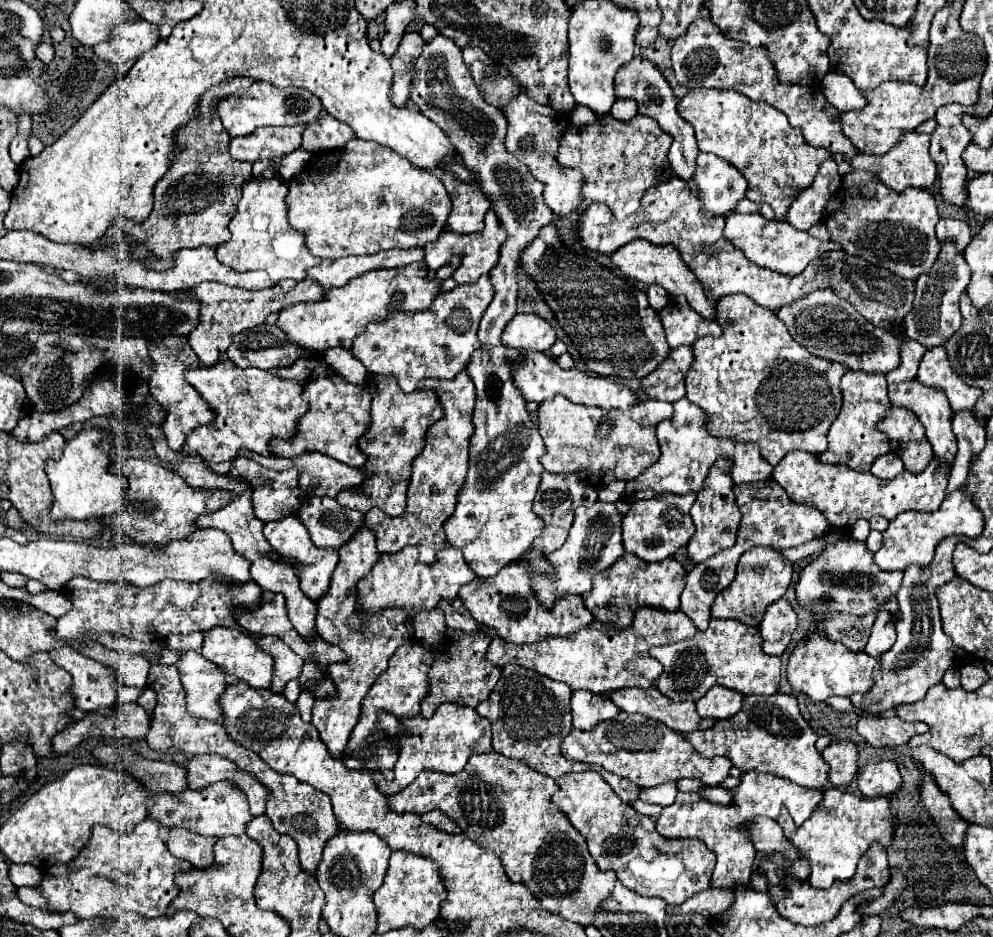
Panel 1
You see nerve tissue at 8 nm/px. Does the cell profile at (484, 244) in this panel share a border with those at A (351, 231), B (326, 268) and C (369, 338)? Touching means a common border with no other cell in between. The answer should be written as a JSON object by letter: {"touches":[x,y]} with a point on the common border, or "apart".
{"A":{"touches":[436,238]},"B":{"touches":[423,254]},"C":{"touches":[473,281]}}

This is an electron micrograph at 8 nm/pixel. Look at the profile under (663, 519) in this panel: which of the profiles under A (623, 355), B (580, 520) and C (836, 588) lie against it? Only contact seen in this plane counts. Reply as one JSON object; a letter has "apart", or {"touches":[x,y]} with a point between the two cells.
{"A":"apart","B":{"touches":[621,535]},"C":"apart"}

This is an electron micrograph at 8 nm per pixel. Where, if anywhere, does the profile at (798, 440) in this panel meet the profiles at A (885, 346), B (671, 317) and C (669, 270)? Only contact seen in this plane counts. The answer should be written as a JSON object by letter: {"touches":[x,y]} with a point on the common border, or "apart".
{"A":{"touches":[805,347]},"B":{"touches":[711,335]},"C":{"touches":[715,309]}}

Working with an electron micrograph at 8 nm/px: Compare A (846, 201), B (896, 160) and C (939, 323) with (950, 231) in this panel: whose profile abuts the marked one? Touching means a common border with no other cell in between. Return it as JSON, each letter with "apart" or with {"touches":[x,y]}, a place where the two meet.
{"A":{"touches":[935,230]},"B":"apart","C":{"touches":[954,245]}}

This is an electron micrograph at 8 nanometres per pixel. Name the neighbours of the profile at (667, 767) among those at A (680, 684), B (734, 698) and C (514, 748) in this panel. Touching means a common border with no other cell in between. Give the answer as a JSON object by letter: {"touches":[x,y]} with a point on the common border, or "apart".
{"A":"apart","B":"apart","C":{"touches":[594,763]}}

